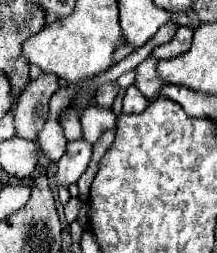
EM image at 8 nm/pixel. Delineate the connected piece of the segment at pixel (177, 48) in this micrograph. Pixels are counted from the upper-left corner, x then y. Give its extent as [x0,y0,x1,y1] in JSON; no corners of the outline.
[151,27,193,59]

